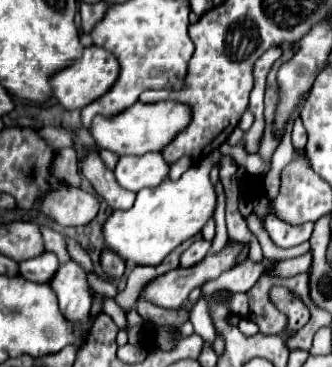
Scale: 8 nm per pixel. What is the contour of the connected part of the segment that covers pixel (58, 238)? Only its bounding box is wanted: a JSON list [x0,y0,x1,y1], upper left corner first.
[42,227,70,265]

